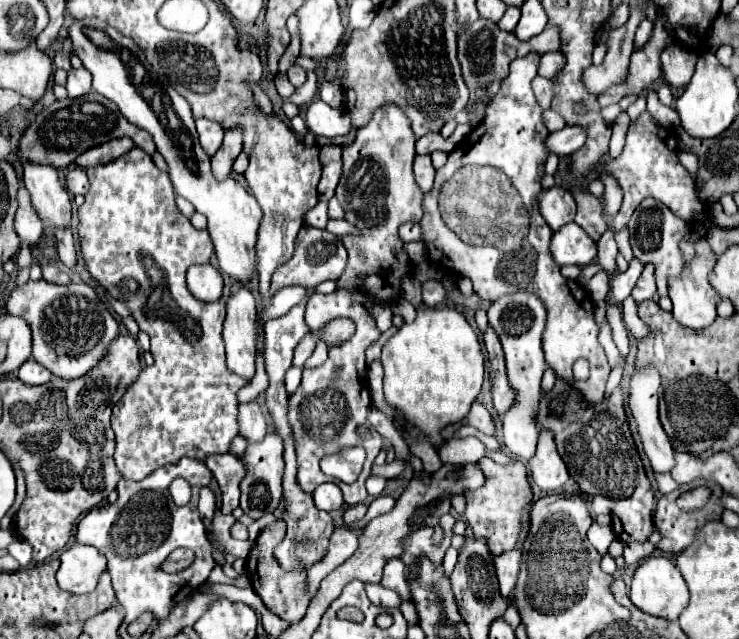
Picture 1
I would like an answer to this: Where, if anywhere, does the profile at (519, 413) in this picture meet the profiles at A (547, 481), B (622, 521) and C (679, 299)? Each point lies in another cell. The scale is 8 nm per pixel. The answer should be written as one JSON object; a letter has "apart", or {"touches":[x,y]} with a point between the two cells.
{"A":{"touches":[535,448]},"B":{"touches":[537,414]},"C":"apart"}

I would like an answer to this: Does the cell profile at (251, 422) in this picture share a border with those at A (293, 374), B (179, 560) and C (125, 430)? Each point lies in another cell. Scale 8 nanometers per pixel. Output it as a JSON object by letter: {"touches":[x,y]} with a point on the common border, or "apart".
{"A":"apart","B":"apart","C":{"touches":[236,419]}}

